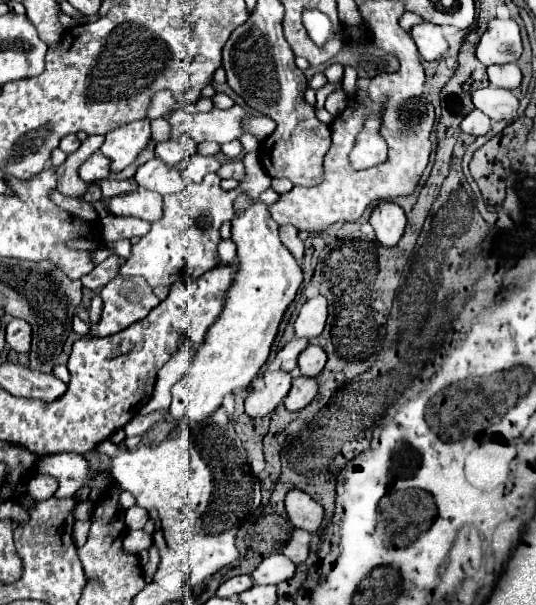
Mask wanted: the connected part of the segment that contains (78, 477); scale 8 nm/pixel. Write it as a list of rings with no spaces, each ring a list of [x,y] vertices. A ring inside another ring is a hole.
[[[58,453],[38,461],[38,473],[52,475],[60,481],[56,497],[74,497],[74,493],[88,483],[90,465],[82,455]]]

